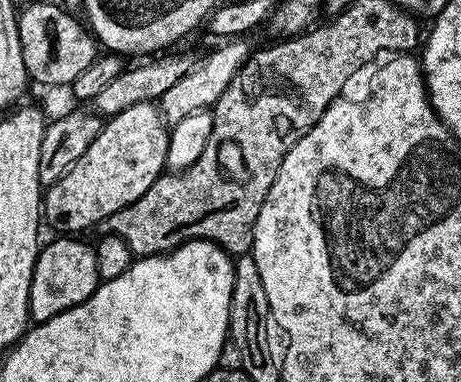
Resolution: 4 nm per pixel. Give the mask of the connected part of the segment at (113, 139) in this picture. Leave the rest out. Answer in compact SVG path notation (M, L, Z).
M140 102L131 104L123 112L112 115L102 125L99 136L91 140L91 148L71 164L59 181L48 187L43 194L43 218L57 229L57 232L81 232L88 226L104 223L106 218L110 218L115 212L127 208L127 204L137 202L151 184L160 178L165 170L167 160L167 144L169 143L170 127L167 125L160 109L152 102Z

